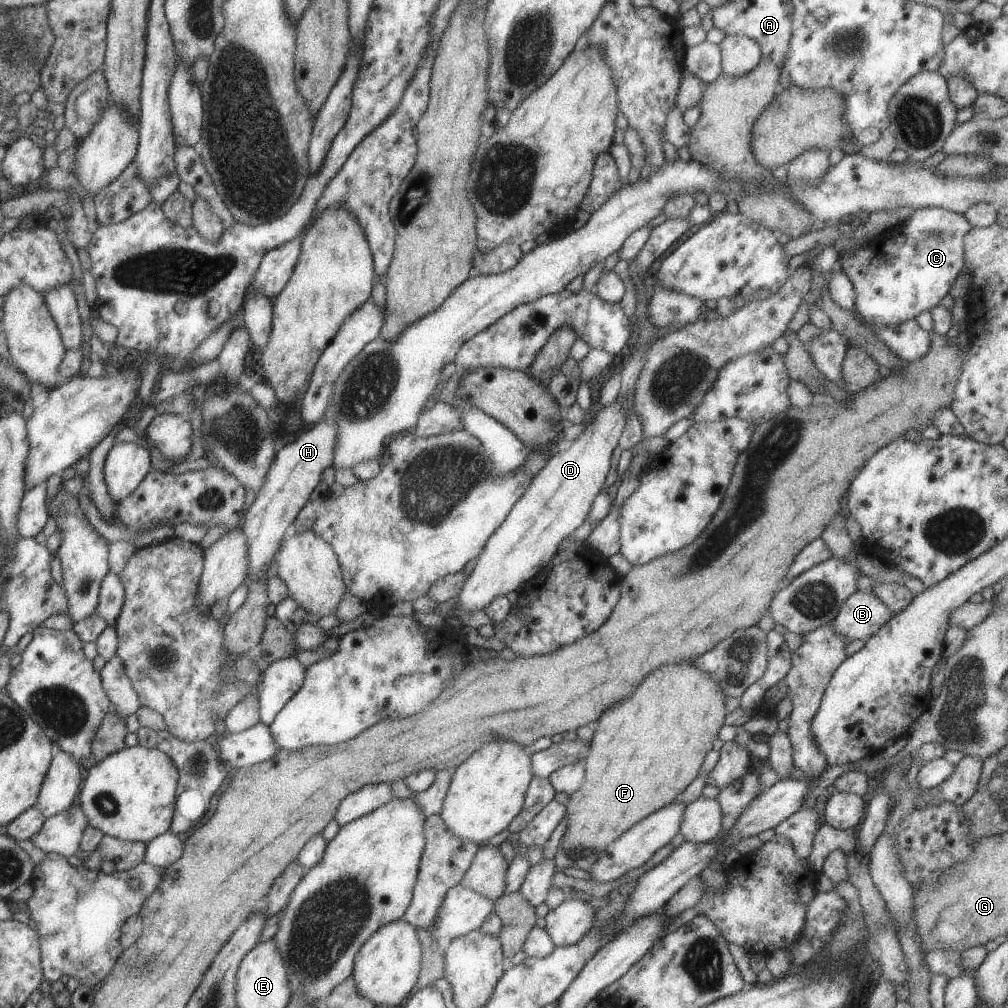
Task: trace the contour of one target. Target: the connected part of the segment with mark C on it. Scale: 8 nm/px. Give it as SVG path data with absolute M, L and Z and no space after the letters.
M921 207L913 210L910 216L907 216L899 226L891 228L891 230L885 230L881 232L879 236L868 239L863 247L857 248L857 252L853 255L846 255L843 257L839 256L839 264L841 264L841 270L846 275L846 278L851 282L853 286L853 291L855 294L854 299L854 313L860 317L860 321L864 321L866 324L871 324L875 326L875 329L881 328L893 328L909 318L915 318L923 310L930 310L931 307L938 304L939 300L943 298L951 288L953 282L957 278L957 274L962 272L961 269L963 266L963 236L971 230L969 222L963 216L963 213L956 213L947 209L942 209L939 207Z

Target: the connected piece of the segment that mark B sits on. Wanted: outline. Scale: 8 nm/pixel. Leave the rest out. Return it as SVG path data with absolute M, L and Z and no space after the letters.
M871 591L850 594L829 626L847 642L866 640L892 618L892 611Z

